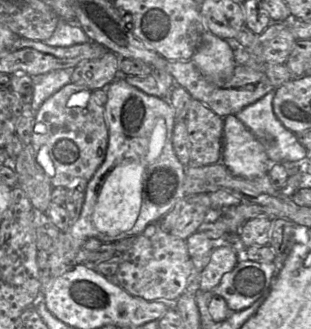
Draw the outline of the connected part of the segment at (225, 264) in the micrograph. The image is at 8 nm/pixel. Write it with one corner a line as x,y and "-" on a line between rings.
228,245
215,247
207,266
201,272
200,290
212,291
221,282
222,277
233,270
238,262
238,254
233,247

